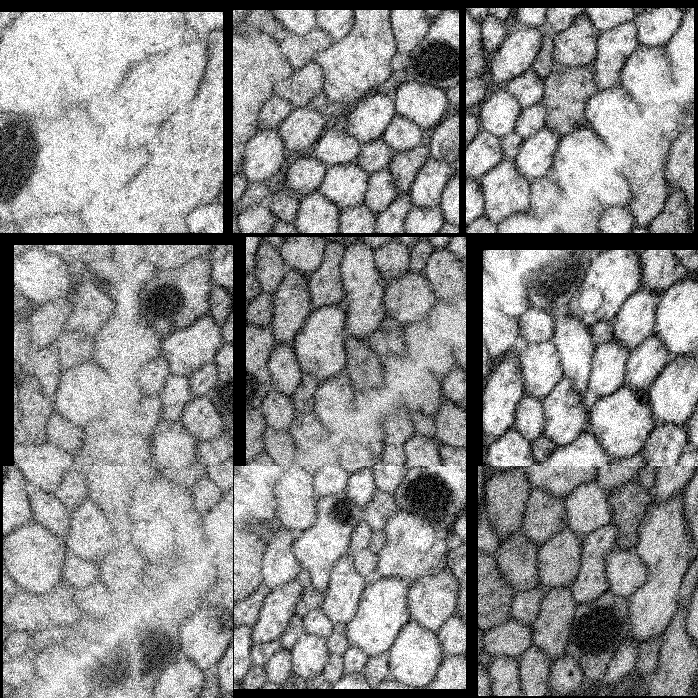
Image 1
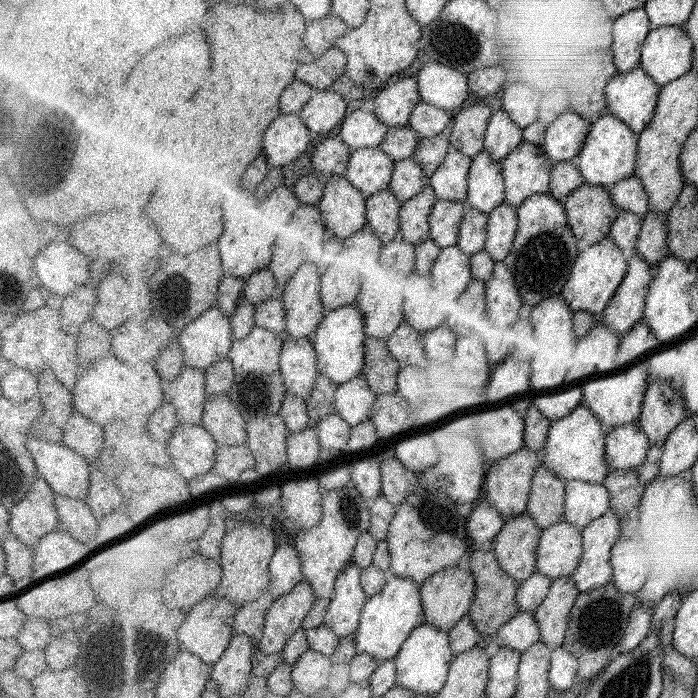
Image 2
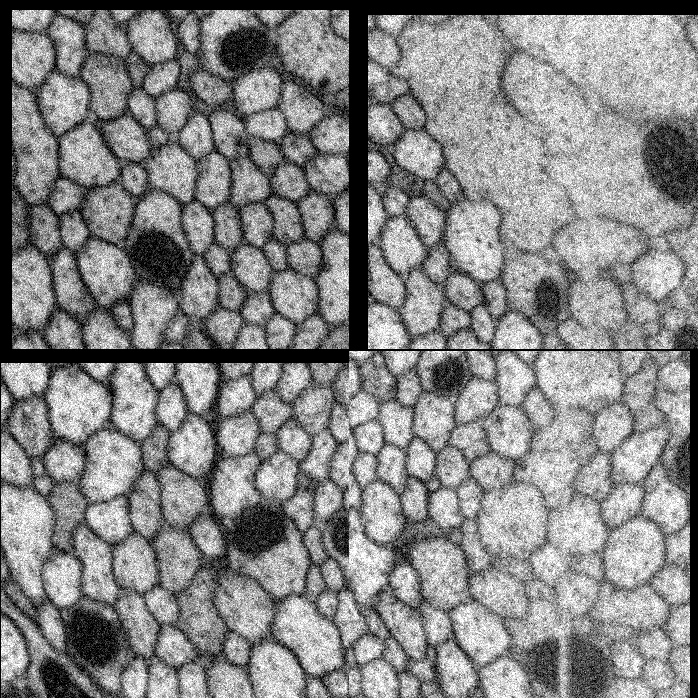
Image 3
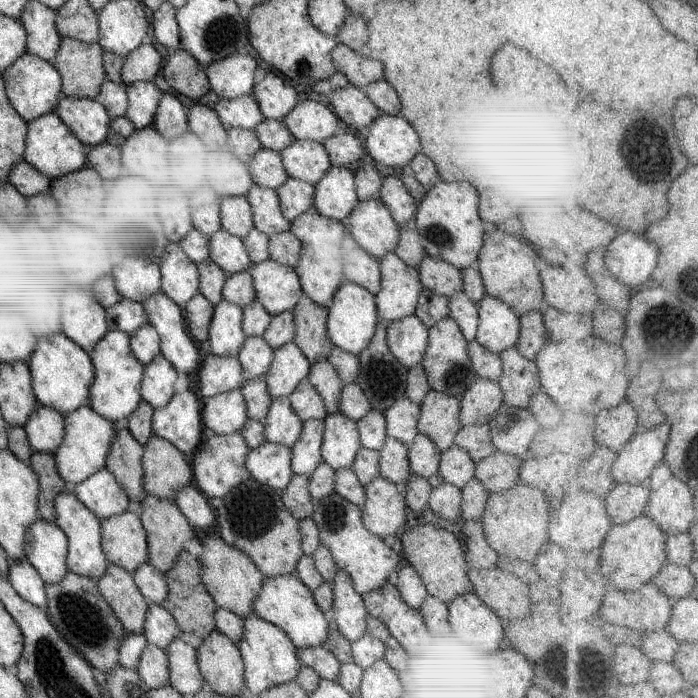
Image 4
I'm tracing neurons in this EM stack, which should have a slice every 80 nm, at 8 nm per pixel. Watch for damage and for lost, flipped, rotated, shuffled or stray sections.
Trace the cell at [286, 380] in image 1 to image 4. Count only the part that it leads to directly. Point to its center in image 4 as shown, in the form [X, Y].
[406, 338]

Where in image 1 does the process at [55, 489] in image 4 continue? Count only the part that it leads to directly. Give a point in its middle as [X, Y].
[631, 502]

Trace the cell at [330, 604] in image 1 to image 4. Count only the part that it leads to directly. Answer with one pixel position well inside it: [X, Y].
[347, 612]

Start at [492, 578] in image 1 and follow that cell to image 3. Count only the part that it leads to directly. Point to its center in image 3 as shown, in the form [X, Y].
[195, 620]

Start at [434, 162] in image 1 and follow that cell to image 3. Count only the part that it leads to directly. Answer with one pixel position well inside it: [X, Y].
[246, 186]

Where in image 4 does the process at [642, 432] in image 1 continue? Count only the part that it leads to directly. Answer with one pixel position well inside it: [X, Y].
[59, 373]

